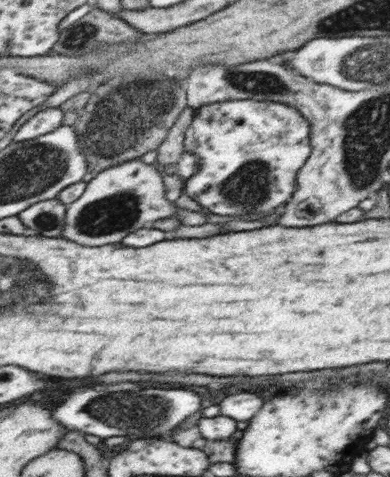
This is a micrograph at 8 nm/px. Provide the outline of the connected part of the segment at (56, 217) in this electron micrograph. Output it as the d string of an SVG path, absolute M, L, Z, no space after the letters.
M53 198L37 202L17 215L22 224L32 230L32 234L54 238L63 231L66 209L66 204Z

